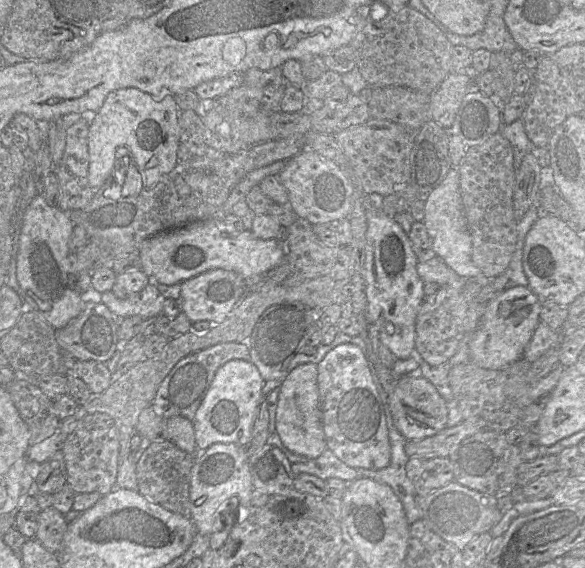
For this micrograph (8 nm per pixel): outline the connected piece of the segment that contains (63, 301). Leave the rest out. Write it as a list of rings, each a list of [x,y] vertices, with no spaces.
[[[37,194],[28,206],[19,235],[16,277],[24,299],[32,311],[41,315],[55,330],[65,327],[83,309],[81,294],[74,289],[68,240],[74,223],[69,213],[50,206]]]

